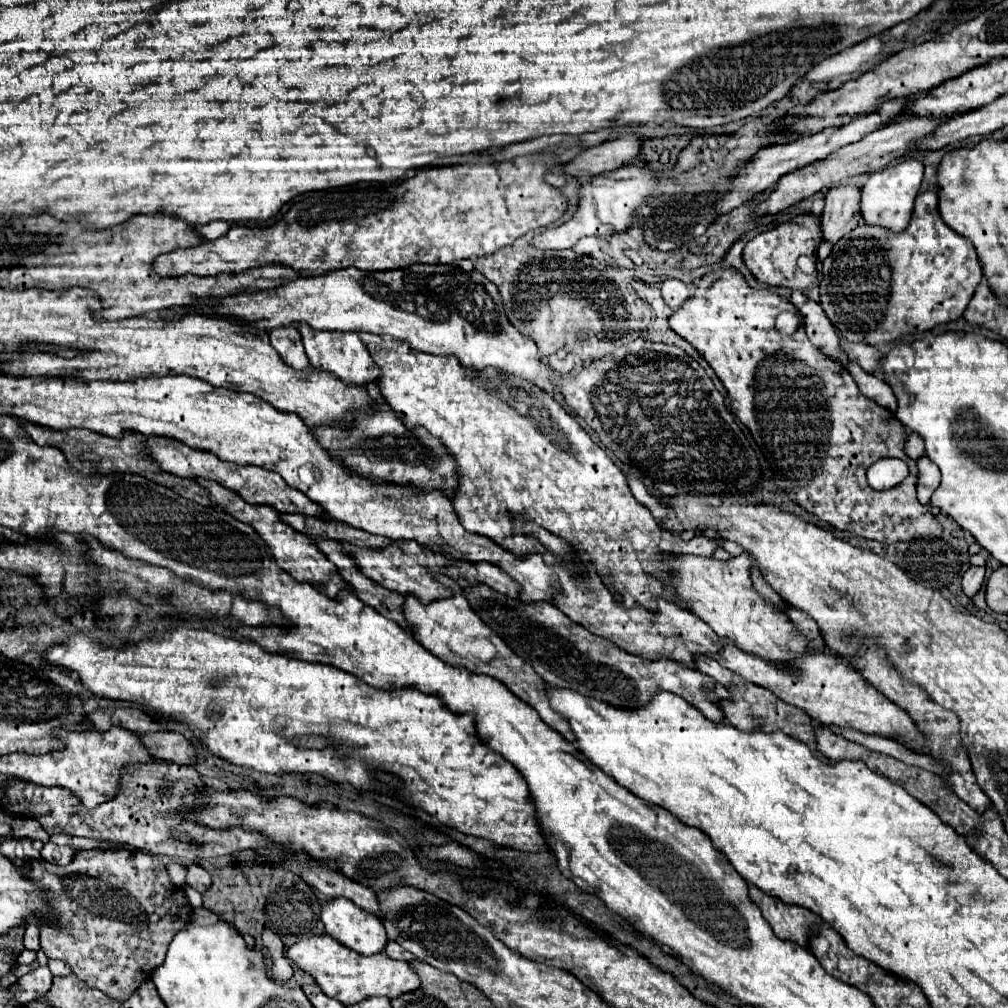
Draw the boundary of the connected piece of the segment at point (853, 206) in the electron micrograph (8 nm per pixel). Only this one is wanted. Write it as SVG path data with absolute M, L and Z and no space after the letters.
M839 186L831 188L825 196L825 210L821 216L821 234L823 240L835 244L847 232L859 226L861 210L859 210L861 190L855 186Z

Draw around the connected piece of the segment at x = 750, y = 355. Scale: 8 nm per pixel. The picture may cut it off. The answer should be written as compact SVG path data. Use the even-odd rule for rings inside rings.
M719 270L701 278L697 292L671 314L669 326L681 338L687 338L715 370L731 398L731 412L749 428L773 474L785 482L779 490L789 494L789 498L809 514L817 516L821 524L887 544L907 542L939 530L939 522L917 500L917 462L905 454L907 432L901 422L889 410L863 396L847 368L823 356L809 342L803 328L791 336L779 334L775 320L781 312L797 312L797 308L777 294L769 294L769 290L749 288L737 270ZM881 458L903 460L909 466L909 476L901 484L877 492L867 484L865 474L867 468Z

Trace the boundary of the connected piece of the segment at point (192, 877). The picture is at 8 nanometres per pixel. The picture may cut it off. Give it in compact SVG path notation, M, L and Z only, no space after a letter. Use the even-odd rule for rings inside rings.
M189 866L189 870L187 870L187 880L189 880L189 886L191 888L195 888L197 892L205 892L205 890L209 890L211 888L211 876L209 876L209 872L207 870L203 870L201 866Z

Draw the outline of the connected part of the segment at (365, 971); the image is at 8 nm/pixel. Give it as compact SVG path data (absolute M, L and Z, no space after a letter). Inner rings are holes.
M311 936L305 940L299 940L287 950L287 956L305 972L309 972L315 982L321 986L323 994L329 998L339 1000L343 1006L357 1004L371 996L385 996L385 998L397 998L407 992L415 992L421 984L415 970L405 960L393 960L387 954L379 952L373 956L363 956L359 952L349 950L347 946L339 944L331 936Z

